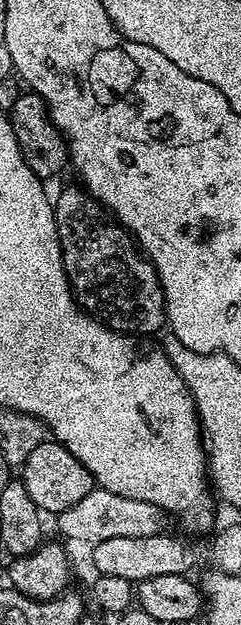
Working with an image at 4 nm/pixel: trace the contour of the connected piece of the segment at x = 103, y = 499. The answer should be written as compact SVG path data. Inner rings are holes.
M94 489L86 493L86 497L78 501L78 505L55 516L54 523L65 535L63 536L65 540L73 539L76 543L95 545L102 541L110 541L110 537L154 537L165 530L164 519L166 513L158 505L150 505L146 501L134 501L118 493Z

